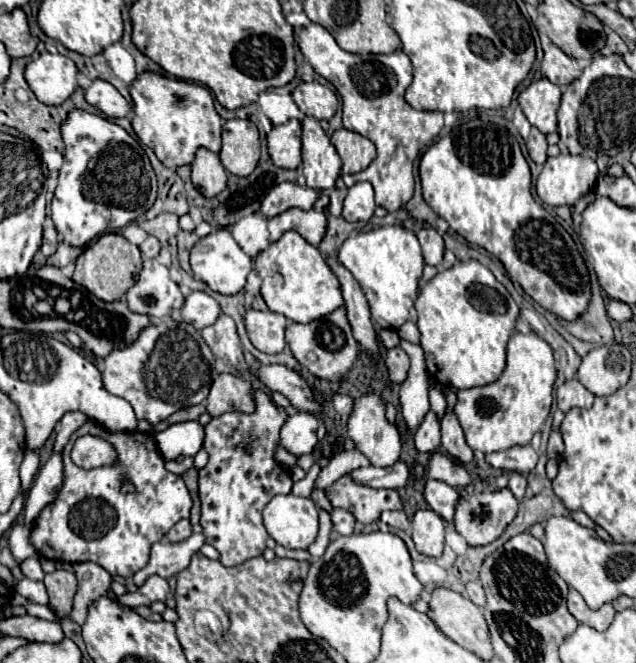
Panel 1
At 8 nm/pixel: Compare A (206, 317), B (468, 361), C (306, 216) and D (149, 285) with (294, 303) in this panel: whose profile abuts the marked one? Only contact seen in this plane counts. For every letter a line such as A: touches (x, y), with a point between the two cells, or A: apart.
A: apart
B: apart
C: touches (298, 233)
D: apart

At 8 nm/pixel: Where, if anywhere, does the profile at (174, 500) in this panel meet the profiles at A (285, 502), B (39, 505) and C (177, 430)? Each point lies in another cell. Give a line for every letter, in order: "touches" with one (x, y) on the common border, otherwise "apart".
A: apart
B: touches (58, 494)
C: touches (157, 448)

